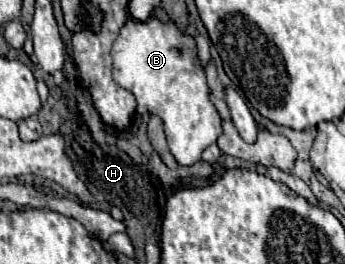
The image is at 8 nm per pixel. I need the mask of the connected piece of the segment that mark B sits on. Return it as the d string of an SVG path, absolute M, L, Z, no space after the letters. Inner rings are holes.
M150 17L142 23L128 19L114 41L112 59L114 81L136 97L138 113L152 113L162 119L168 147L176 161L186 167L198 163L204 149L216 143L222 133L222 119L210 101L210 89L194 37L178 29L174 21L162 23Z

